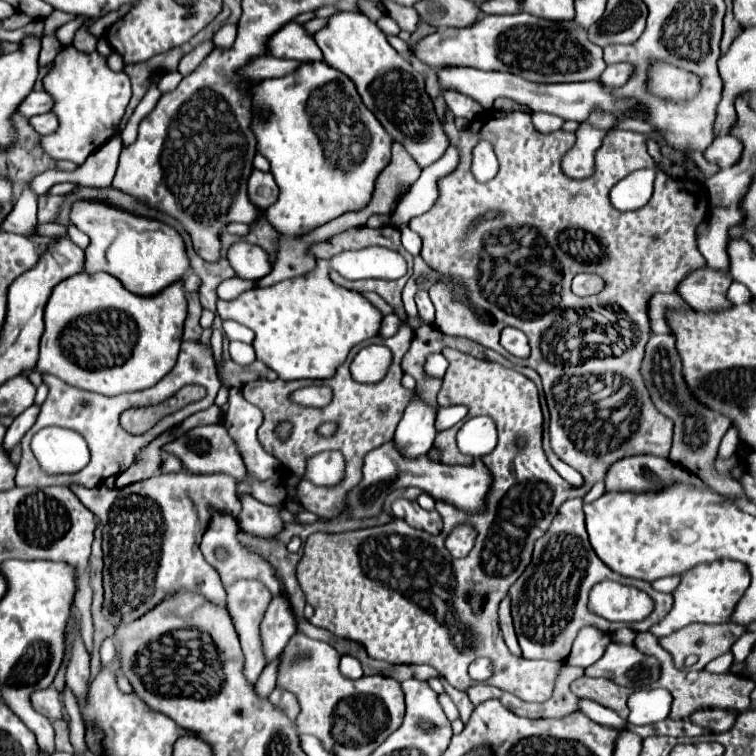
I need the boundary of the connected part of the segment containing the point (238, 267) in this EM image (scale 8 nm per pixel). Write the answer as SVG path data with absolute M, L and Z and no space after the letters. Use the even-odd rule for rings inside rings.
M237 242L229 248L229 262L243 280L259 280L273 270L271 256L263 248L247 242Z

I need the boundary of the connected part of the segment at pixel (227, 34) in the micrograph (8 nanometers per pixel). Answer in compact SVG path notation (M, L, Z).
M225 24L225 26L213 36L213 44L219 46L219 48L227 48L227 46L235 40L235 34L237 34L237 26L235 26L235 24Z

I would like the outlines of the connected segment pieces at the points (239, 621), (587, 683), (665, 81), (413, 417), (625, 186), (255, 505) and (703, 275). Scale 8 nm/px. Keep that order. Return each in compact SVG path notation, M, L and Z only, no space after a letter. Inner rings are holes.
M237 580L231 586L227 586L225 592L227 592L227 608L231 612L231 618L233 618L235 626L237 626L241 648L243 648L243 654L245 654L245 676L249 678L249 682L257 682L261 670L267 664L265 654L263 654L263 646L261 646L259 624L261 624L261 616L265 614L273 596L267 590L267 586L261 584L259 580Z
M583 676L571 684L571 690L579 698L589 698L605 708L615 710L621 718L627 718L627 714L629 714L629 710L627 710L627 698L631 694L629 687L617 686L615 682L603 680L603 678Z
M655 62L649 70L649 88L653 94L665 100L689 100L697 94L699 82L685 70Z
M415 390L415 396L405 408L405 414L395 432L395 442L407 458L409 456L417 458L431 450L433 440L437 436L435 418L437 418L437 410L429 406Z
M637 170L611 188L611 204L617 210L637 210L645 206L653 192L655 170Z
M241 498L243 510L237 516L239 530L257 538L277 538L283 532L283 520L281 520L281 510L285 508L283 504L279 506L267 506L255 498Z
M703 268L687 276L681 282L677 292L681 294L681 298L685 298L685 302L689 302L693 310L721 312L733 306L727 300L727 288L731 282L733 280L729 274L721 274L711 268Z

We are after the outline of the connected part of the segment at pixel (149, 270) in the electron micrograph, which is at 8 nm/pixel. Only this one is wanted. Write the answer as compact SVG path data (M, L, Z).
M77 202L71 210L71 222L91 238L91 244L85 250L85 272L107 272L133 294L159 294L181 280L189 270L183 238L163 222L131 216L101 202Z

